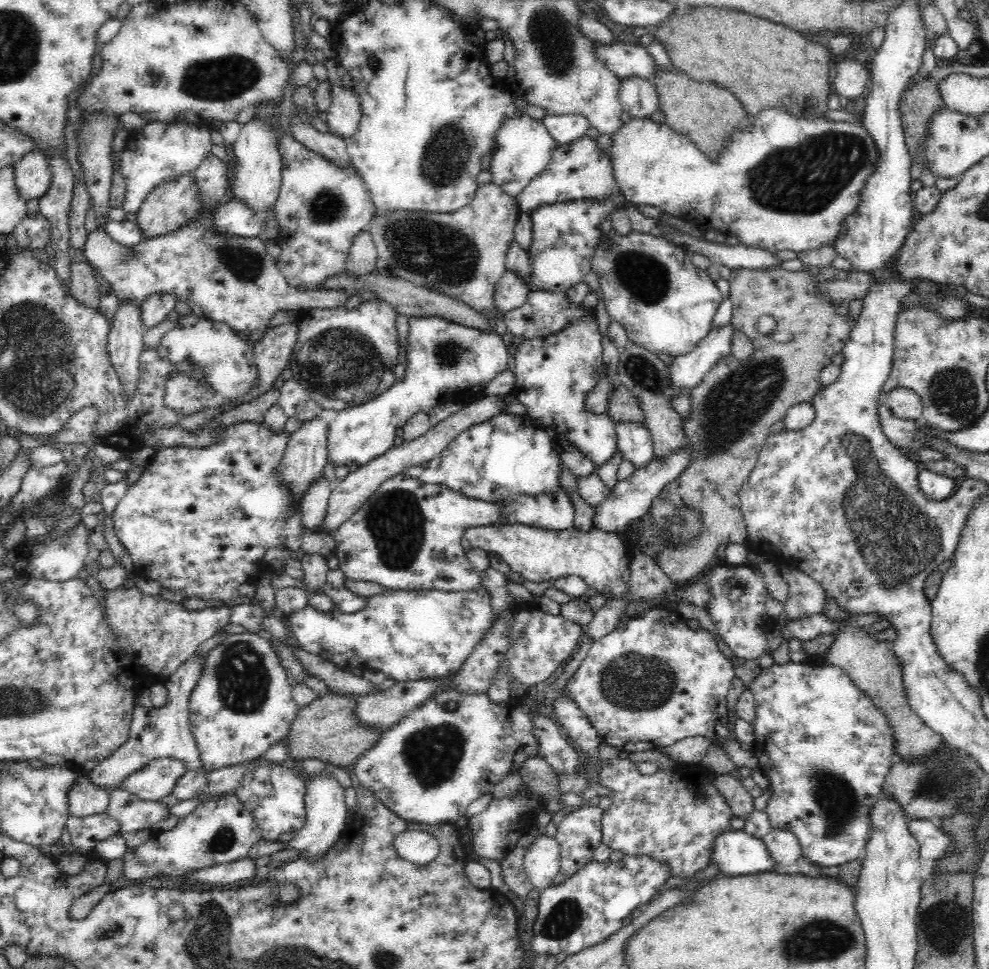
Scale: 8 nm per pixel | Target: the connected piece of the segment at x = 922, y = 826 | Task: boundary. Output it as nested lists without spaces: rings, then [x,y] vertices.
[[[908,819],[906,826],[919,844],[919,855],[926,860],[928,858],[938,860],[954,851],[950,837],[940,827],[936,827],[930,819]]]

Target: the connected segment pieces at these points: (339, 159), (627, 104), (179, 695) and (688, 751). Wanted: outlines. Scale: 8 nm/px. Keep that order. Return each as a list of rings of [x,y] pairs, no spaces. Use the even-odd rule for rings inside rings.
[[[294,116],[290,122],[293,139],[302,143],[310,151],[319,154],[337,168],[354,168],[350,161],[344,139],[331,133],[320,134],[309,122],[304,122],[300,116]]]
[[[628,77],[621,79],[619,104],[632,120],[650,120],[659,110],[659,97],[650,81]]]
[[[190,657],[180,668],[164,680],[168,689],[168,702],[160,709],[147,709],[137,702],[138,694],[134,694],[134,711],[127,741],[109,757],[101,760],[90,772],[79,772],[76,780],[70,784],[69,790],[82,781],[94,783],[108,791],[118,788],[130,775],[157,758],[181,760],[187,770],[203,770],[200,763],[200,751],[190,727],[189,698],[200,674],[202,674],[204,658]]]
[[[702,735],[685,738],[680,742],[675,742],[673,745],[667,746],[662,751],[677,765],[696,766],[706,756],[709,748],[714,742]]]

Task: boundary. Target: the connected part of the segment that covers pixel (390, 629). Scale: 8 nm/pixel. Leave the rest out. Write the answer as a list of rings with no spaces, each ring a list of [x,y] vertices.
[[[388,589],[386,594],[370,598],[368,606],[356,614],[342,614],[338,611],[321,614],[308,604],[303,610],[287,614],[286,617],[288,619],[286,626],[294,635],[300,649],[332,662],[339,668],[366,666],[368,670],[377,670],[397,682],[438,679],[454,674],[474,651],[478,642],[482,641],[494,620],[491,597],[483,590],[478,590],[478,592],[439,592],[438,590],[407,592]]]

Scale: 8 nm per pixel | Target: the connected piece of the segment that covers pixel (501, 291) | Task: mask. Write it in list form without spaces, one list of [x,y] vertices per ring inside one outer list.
[[[505,270],[497,282],[494,293],[495,308],[504,314],[526,302],[531,293],[528,282],[511,270]]]

